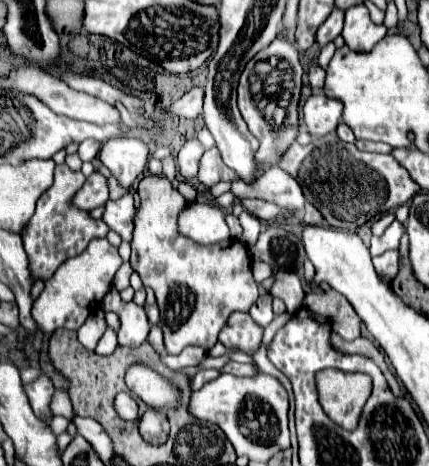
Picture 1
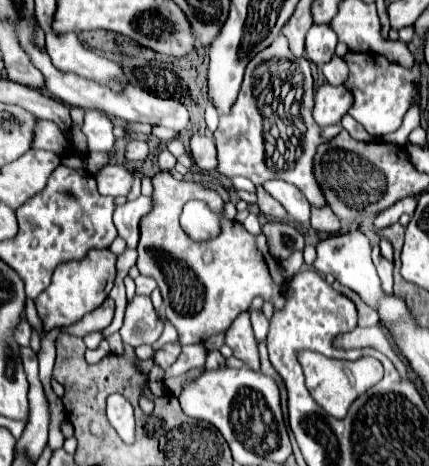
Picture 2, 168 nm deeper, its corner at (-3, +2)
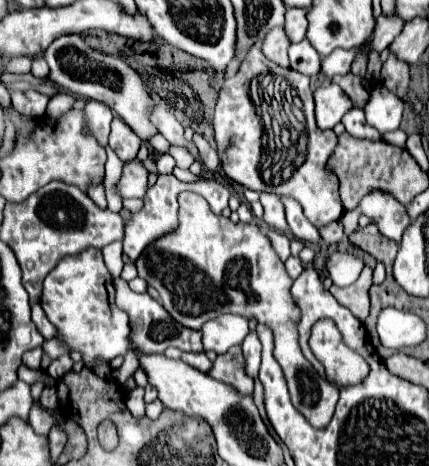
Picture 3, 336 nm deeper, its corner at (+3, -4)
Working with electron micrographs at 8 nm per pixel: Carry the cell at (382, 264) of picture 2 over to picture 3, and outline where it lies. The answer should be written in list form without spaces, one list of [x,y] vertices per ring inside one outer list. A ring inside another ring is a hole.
[[[364,266],[360,278],[346,286],[346,288],[338,288],[338,286],[332,286],[330,288],[330,294],[342,304],[346,306],[360,322],[366,320],[368,316],[368,310],[370,310],[370,298],[368,298],[368,288],[372,286],[372,268]]]

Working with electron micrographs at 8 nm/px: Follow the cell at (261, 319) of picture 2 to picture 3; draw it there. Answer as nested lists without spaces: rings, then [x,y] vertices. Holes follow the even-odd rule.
[[[250,332],[246,340],[242,342],[242,354],[244,354],[244,366],[246,374],[250,378],[258,378],[258,368],[260,368],[260,340],[256,332]]]

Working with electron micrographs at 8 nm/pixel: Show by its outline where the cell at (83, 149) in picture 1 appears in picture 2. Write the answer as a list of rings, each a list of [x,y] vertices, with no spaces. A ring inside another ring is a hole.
[[[88,110],[84,116],[82,132],[88,140],[88,152],[110,152],[114,146],[112,122],[108,116],[96,110]]]

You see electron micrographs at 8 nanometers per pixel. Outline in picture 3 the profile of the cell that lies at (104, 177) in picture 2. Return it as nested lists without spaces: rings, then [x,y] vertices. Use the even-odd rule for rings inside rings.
[[[138,160],[124,164],[124,172],[118,182],[118,190],[122,198],[144,198],[148,190],[148,174],[150,172],[146,170],[146,166]]]

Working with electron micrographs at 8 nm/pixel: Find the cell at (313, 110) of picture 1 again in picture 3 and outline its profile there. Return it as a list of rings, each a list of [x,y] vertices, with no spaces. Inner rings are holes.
[[[338,84],[320,86],[314,92],[316,100],[316,122],[322,130],[334,128],[342,116],[352,108],[352,100],[342,92]]]

